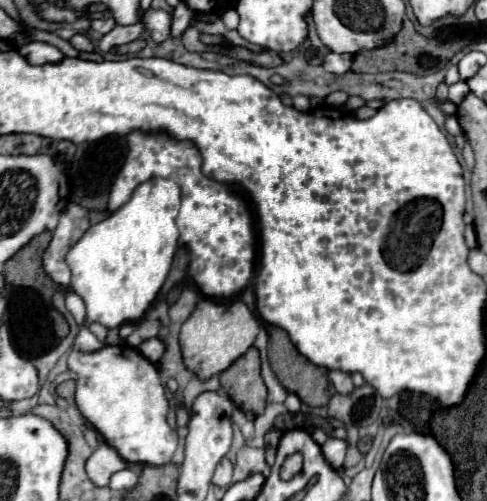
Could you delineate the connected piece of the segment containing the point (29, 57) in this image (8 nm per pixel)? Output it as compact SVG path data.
M30 41L18 49L18 53L32 65L46 65L46 63L60 63L64 59L62 51L56 47L42 43L42 41Z

